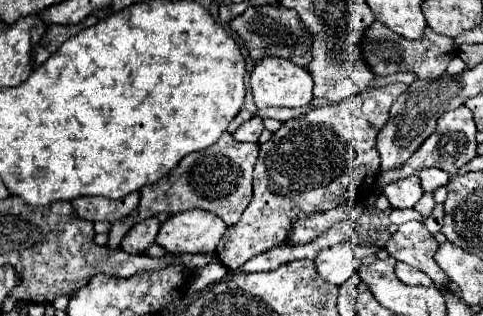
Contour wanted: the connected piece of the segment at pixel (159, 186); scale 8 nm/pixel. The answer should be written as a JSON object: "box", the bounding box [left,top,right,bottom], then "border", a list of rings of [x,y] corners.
{"box":[133,133,259,225],"border":[[[223,133],[221,139],[207,151],[195,151],[183,157],[177,169],[173,171],[173,177],[167,175],[157,183],[143,187],[137,213],[133,213],[133,223],[149,219],[161,211],[181,213],[191,209],[203,209],[221,217],[225,225],[235,225],[253,197],[253,169],[257,157],[259,157],[259,145],[239,143],[229,133]]]}

